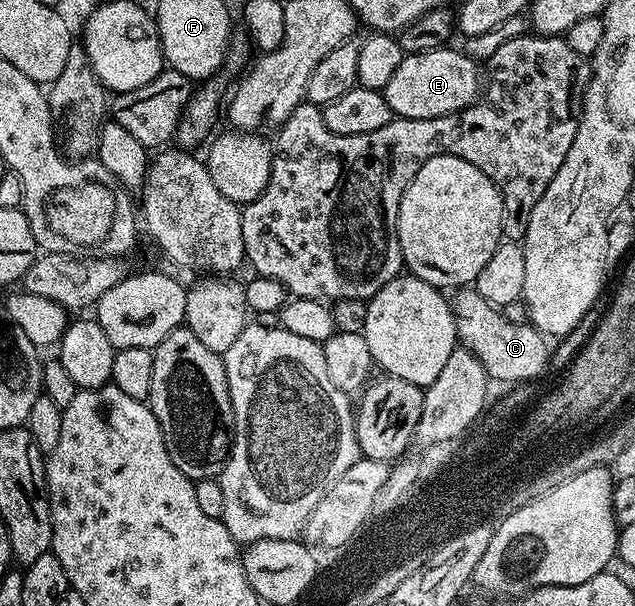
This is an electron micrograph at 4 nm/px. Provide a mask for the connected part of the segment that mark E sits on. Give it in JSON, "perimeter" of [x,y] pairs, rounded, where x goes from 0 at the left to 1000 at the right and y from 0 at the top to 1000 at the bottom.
{"perimeter":[[[713,76],[682,79],[677,86],[646,86],[638,91],[635,102],[628,102],[622,122],[616,122],[616,135],[609,135],[603,149],[606,167],[609,175],[616,175],[620,193],[633,198],[691,195],[698,188],[721,185],[745,170],[761,150],[761,119],[751,112],[756,112],[753,101],[731,83],[718,86]]]}

